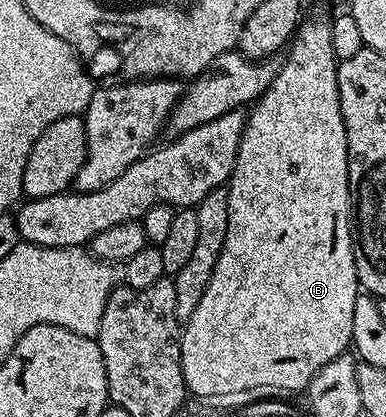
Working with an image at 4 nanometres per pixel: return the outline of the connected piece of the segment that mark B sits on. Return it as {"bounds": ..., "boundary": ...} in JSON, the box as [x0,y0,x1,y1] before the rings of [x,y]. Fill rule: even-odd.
{"bounds":[182,16,360,396],"boundary":[[[309,16],[289,41],[290,53],[281,61],[276,78],[249,109],[226,188],[228,234],[208,290],[182,328],[182,373],[194,396],[228,396],[235,389],[246,394],[256,390],[252,388],[302,392],[326,363],[352,344],[352,310],[356,310],[360,285],[354,261],[346,127],[340,114],[340,61],[332,50],[331,17]]]}

